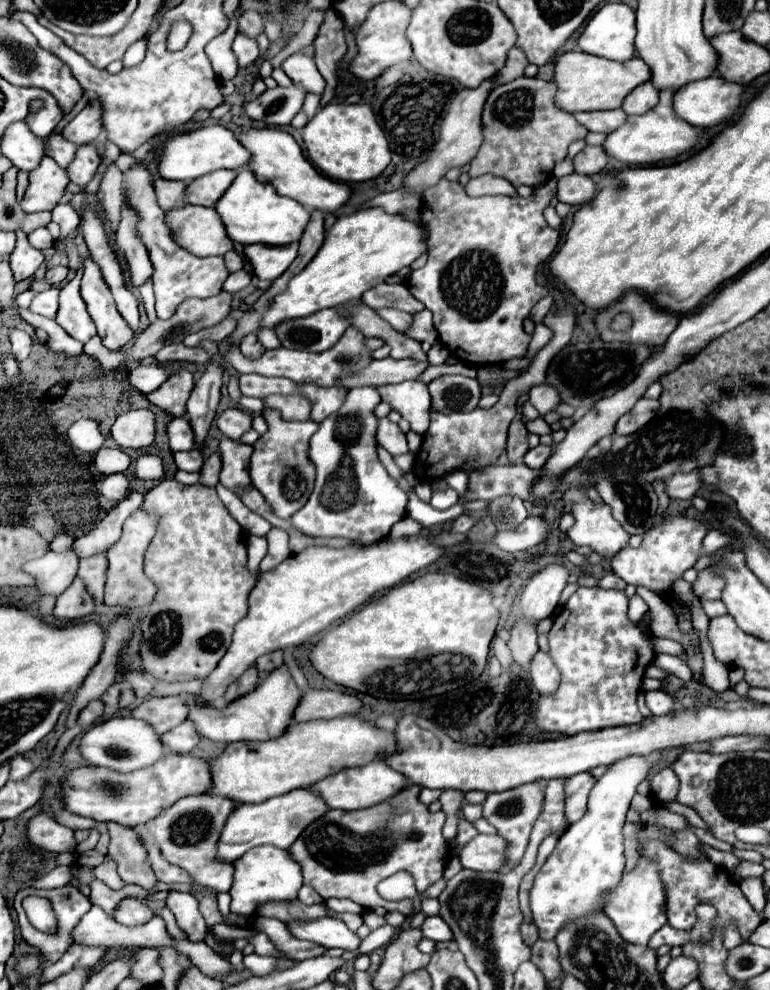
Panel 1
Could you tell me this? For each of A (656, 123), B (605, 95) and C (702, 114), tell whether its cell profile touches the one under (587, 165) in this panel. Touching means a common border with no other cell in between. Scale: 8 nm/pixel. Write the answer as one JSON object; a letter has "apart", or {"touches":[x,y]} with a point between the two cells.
{"A":{"touches":[605,151]},"B":"apart","C":"apart"}

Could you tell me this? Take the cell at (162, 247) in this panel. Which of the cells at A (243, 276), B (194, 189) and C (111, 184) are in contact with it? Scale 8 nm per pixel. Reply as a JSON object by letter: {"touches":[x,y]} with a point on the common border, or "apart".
{"A":{"touches":[225,281]},"B":"apart","C":{"touches":[122,186]}}

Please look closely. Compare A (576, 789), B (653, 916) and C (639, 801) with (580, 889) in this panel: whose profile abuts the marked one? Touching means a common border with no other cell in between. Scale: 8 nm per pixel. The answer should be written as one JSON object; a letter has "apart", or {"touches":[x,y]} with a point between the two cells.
{"A":{"touches":[587,804]},"B":{"touches":[611,890]},"C":{"touches":[631,800]}}

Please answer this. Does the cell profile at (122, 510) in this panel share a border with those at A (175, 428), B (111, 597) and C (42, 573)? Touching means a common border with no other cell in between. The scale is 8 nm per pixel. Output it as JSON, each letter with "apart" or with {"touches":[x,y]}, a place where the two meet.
{"A":"apart","B":{"touches":[121,529]},"C":{"touches":[75,552]}}

